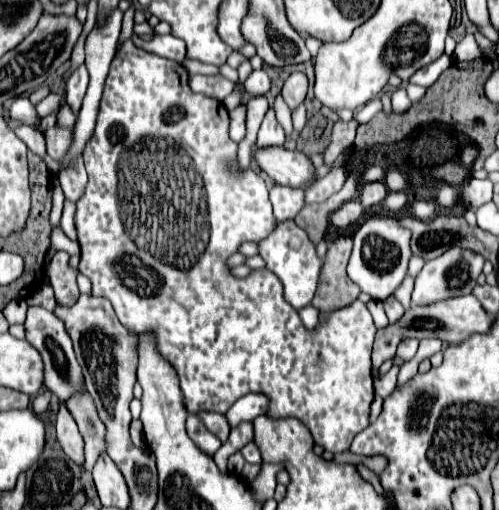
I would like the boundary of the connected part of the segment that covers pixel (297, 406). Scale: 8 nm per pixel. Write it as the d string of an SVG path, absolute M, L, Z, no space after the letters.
M130 39L126 43L122 43L122 47L118 49L118 53L110 65L110 73L108 73L108 79L104 85L104 95L100 101L100 111L98 111L94 133L84 147L88 185L84 189L84 195L76 201L76 217L74 217L76 231L78 231L78 243L82 249L78 269L80 269L80 273L84 273L90 279L92 295L106 297L112 303L112 307L124 327L132 329L136 335L142 335L144 331L154 331L154 335L158 339L158 351L164 355L164 359L168 359L176 367L176 371L180 375L184 403L190 413L198 413L198 411L226 413L238 401L238 397L242 397L246 393L264 393L270 397L270 409L268 409L270 417L298 417L310 429L314 441L318 445L322 445L326 451L332 451L332 453L346 451L350 447L354 435L358 435L362 429L368 427L370 403L374 399L370 353L372 353L376 327L374 327L372 315L362 301L354 301L352 305L348 305L344 309L332 311L328 315L328 321L320 323L314 331L306 331L302 327L298 313L288 303L282 303L282 285L274 273L270 273L268 269L260 269L260 271L252 271L252 275L248 275L246 279L238 279L230 273L226 259L230 255L234 255L242 243L257 243L266 239L268 233L272 233L278 225L278 221L272 213L272 203L268 199L268 187L266 187L264 179L254 171L242 171L242 179L230 177L230 173L226 171L224 163L228 159L236 159L236 149L238 149L238 145L228 137L226 107L216 99L192 93L188 87L188 73L180 63L158 57L154 53L148 53L148 51L136 47Z

